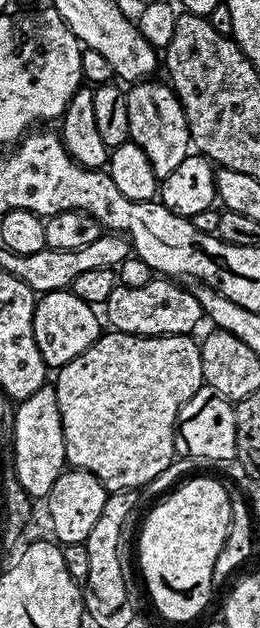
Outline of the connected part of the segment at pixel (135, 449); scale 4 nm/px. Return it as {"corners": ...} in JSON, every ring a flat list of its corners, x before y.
{"corners":[[114,330,104,331,89,346,89,350,82,352,77,358,73,358,68,364,58,369,53,376,53,387,57,394,57,406,61,414,61,426,63,427,63,437,65,438,65,454,67,464,73,468,80,468,92,474,107,487,108,493,125,492,128,490,146,489,162,471,171,466,176,459,175,450,175,423,179,417,181,406,197,394,197,390,204,387,203,371,201,370,201,354,199,344,191,341,190,335,185,336,134,336]]}

